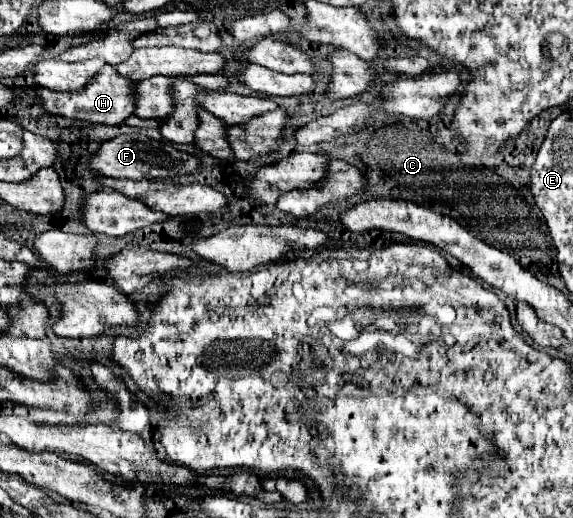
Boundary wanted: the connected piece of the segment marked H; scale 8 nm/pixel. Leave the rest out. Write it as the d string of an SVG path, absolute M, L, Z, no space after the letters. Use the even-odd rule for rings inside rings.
M104 64L90 82L82 90L76 92L54 92L46 90L42 86L36 86L36 98L40 106L52 114L52 116L64 116L64 118L74 118L74 120L86 120L92 124L110 124L110 126L120 126L128 116L134 112L134 98L130 98L130 86L132 82L128 78L122 78L120 74L114 74L114 68L110 64Z

